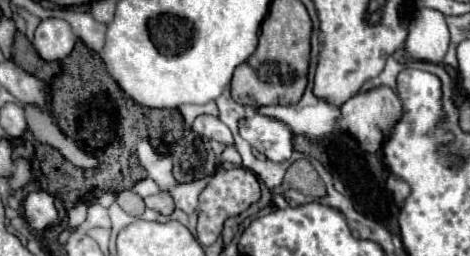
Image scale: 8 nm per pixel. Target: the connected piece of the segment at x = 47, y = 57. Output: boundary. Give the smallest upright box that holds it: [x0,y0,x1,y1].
[33,19,75,61]

